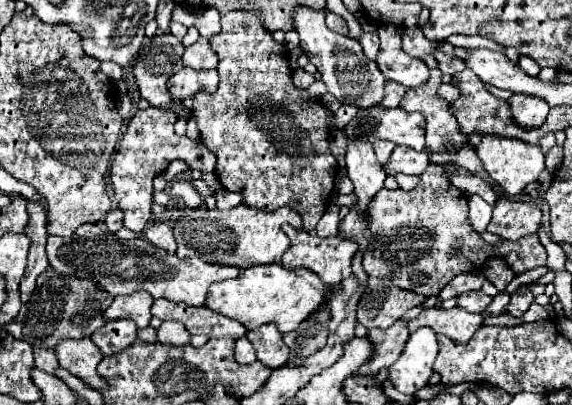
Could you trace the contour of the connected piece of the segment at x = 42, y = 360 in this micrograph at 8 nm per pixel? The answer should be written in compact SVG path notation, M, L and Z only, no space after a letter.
M35 348L35 366L43 372L49 372L49 374L55 374L55 370L59 368L57 364L57 358L55 358L55 352L53 350L43 350L43 348Z

